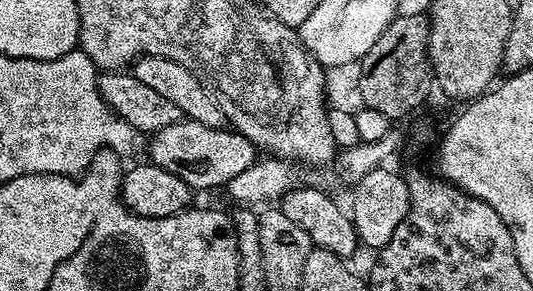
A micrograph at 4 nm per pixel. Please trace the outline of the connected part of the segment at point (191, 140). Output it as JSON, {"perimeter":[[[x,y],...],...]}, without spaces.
{"perimeter":[[[181,117],[174,125],[166,125],[166,129],[155,132],[147,140],[146,155],[155,167],[182,177],[188,187],[200,192],[211,187],[227,188],[238,173],[243,173],[256,163],[258,148],[240,131],[227,126],[202,125],[193,119]]]}

